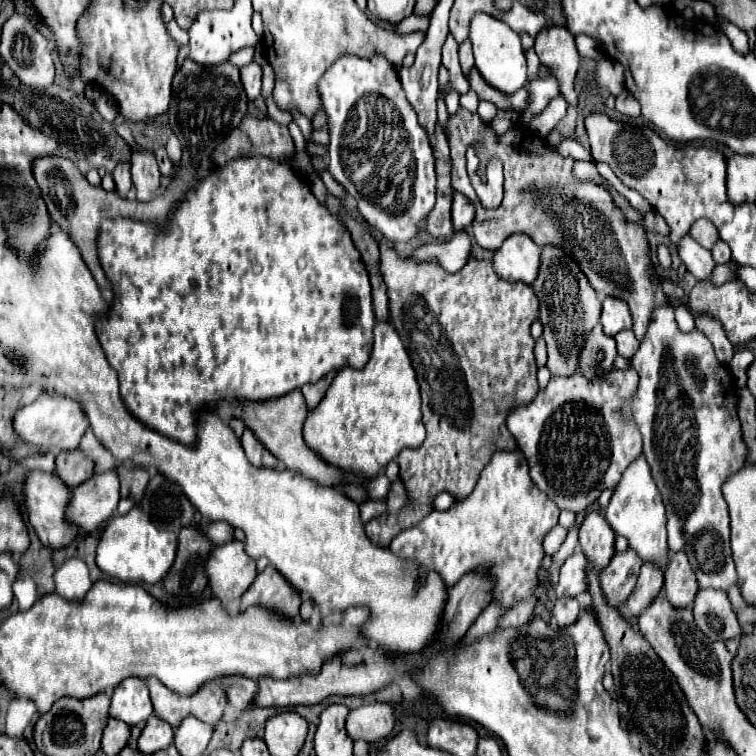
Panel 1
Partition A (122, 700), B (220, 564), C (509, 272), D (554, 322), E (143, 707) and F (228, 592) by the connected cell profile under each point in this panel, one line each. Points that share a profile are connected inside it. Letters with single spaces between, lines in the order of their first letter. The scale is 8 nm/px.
A E
B F
C
D

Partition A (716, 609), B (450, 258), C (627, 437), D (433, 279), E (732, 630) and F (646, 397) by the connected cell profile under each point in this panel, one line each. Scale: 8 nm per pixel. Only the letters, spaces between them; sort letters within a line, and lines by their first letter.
A E
B
C
D
F

